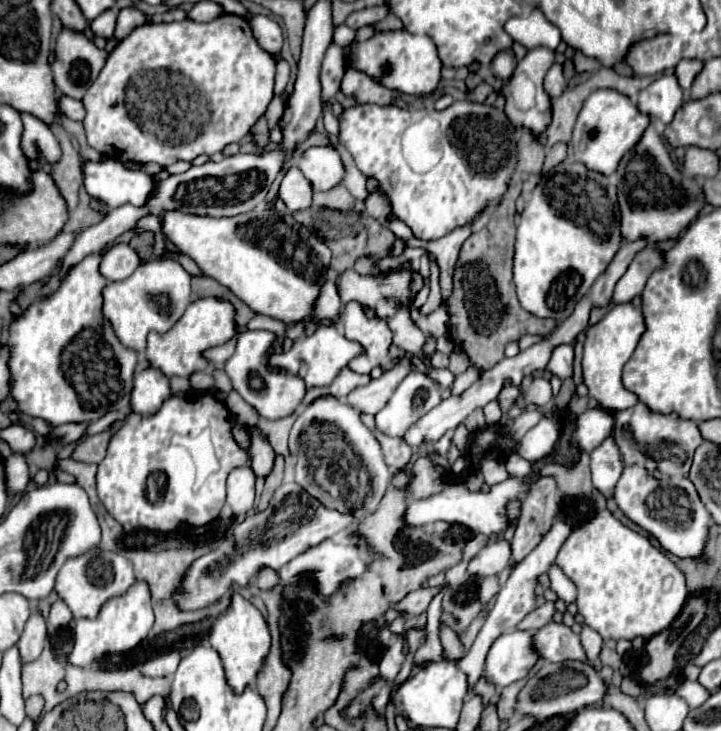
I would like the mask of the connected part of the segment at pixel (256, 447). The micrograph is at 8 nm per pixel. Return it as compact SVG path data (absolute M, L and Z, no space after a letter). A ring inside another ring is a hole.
M250 431L250 435L252 435L252 445L250 445L252 459L250 459L250 467L252 467L256 477L266 479L272 473L272 469L274 469L274 459L276 459L274 449L256 431Z

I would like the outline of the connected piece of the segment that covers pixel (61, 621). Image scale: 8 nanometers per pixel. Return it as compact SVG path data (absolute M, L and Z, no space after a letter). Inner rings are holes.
M58 599L58 601L50 607L50 617L48 617L48 621L50 621L54 627L66 627L72 619L74 619L74 617L72 617L72 611L70 611L70 607L68 607L62 599Z

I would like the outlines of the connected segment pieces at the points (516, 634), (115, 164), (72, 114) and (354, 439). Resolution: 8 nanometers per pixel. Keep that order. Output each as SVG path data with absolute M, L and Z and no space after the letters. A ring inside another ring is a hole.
M514 629L512 633L504 633L500 635L492 647L490 647L490 653L486 657L486 677L488 681L496 683L496 685L510 685L512 681L518 681L522 677L526 677L530 673L530 669L538 663L540 655L534 647L534 633L532 631L520 631L520 629Z
M110 157L100 161L82 161L82 173L88 195L106 203L110 209L124 203L142 205L154 189L152 175L130 171L122 161Z
M66 95L60 97L60 111L62 111L66 117L74 119L74 121L82 121L84 115L86 115L84 103L78 101L78 99L70 99L70 97L66 97Z
M322 395L298 415L292 431L290 431L290 453L296 459L296 483L308 491L314 499L318 499L324 507L336 509L340 513L352 513L354 517L362 519L376 511L386 491L386 485L392 477L390 467L384 461L380 443L376 441L374 433L362 423L360 413L348 403L346 397Z

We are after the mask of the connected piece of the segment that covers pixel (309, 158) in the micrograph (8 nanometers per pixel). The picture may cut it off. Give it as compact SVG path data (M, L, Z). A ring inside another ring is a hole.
M310 147L304 151L300 171L312 183L314 191L330 191L338 187L344 179L344 163L334 147Z

